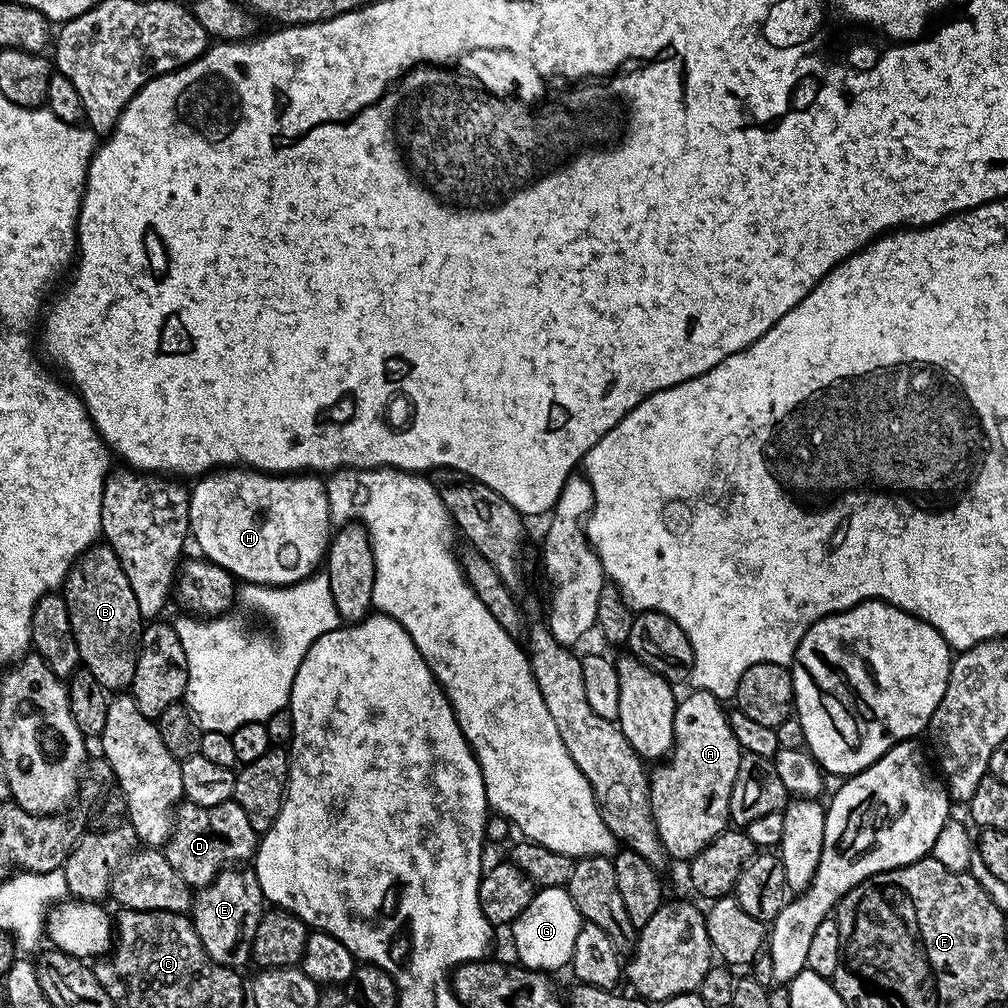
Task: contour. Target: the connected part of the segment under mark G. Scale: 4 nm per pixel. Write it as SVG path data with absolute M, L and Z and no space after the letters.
M567 890L537 891L530 906L522 910L522 914L510 928L516 952L520 955L519 963L523 967L549 974L555 973L555 968L567 969L572 963L574 938L578 938L581 923L580 912Z

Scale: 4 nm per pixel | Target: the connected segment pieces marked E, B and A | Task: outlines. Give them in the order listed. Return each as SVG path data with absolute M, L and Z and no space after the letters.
M232 866L225 868L207 886L195 893L190 919L206 954L210 954L210 958L222 966L240 970L244 963L247 965L252 959L254 934L260 919L264 917L266 901L255 871L236 871L240 870Z
M106 542L94 544L80 556L63 582L62 595L70 613L71 629L74 630L75 641L78 644L81 665L94 675L95 680L105 691L122 692L129 689L137 665L144 617L138 608L138 600L130 587L125 571L122 570L118 556Z
M692 690L689 693L685 700L683 697L676 705L671 753L667 759L653 767L656 769L651 769L648 785L658 838L671 859L673 856L676 860L684 860L683 862L691 861L692 857L697 856L710 841L718 838L718 834L729 827L730 794L742 755L734 738L734 730L728 725L729 713L720 709L723 708L721 701L709 692Z

